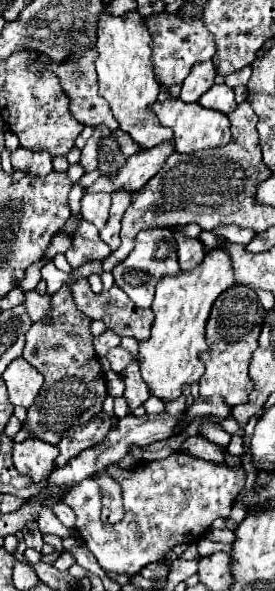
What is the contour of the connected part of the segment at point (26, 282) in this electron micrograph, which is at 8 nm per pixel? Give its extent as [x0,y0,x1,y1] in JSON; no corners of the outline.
[19,259,47,291]

